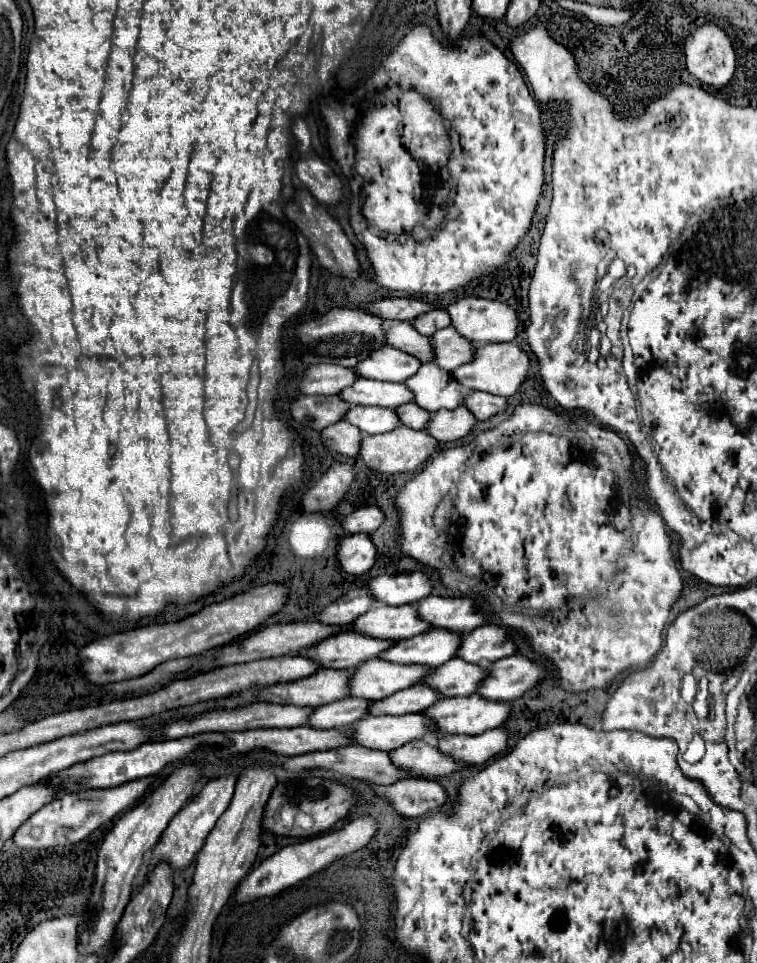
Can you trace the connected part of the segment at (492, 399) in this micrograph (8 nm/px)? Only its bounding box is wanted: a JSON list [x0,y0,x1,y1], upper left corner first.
[463,392,507,420]

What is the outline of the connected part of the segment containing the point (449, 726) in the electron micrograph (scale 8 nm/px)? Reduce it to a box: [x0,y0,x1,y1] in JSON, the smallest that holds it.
[427,694,513,734]

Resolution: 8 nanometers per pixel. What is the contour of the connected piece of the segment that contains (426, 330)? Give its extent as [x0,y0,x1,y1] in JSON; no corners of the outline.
[413,310,451,336]

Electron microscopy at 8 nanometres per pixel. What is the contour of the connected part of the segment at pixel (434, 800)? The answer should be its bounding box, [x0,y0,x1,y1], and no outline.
[373,778,449,818]

